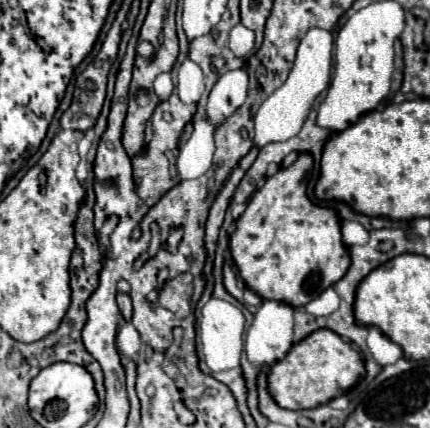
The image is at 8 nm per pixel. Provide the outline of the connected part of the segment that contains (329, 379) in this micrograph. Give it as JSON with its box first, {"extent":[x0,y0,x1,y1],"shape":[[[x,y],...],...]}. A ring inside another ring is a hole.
{"extent":[267,328,365,410],"shape":[[[323,328],[305,336],[301,342],[293,344],[287,356],[275,362],[267,374],[267,388],[273,400],[287,410],[315,408],[327,404],[331,398],[341,396],[365,374],[363,360],[359,352],[341,340],[335,332]]]}

